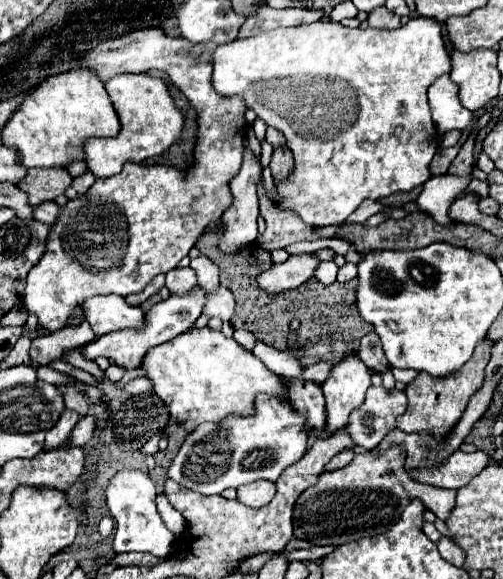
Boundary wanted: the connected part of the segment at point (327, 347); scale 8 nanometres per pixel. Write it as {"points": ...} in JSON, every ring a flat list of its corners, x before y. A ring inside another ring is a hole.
{"points":[[221,227,205,233,197,241,197,247,205,257,209,257,221,269,221,285,227,287,237,301,237,311,231,317,231,325,235,329,247,329,247,331,255,333,255,337,259,341,263,341,265,345,279,349,279,351,287,351,289,323,293,319,298,319,300,322,297,330,298,341,302,344,299,351,304,353,299,360,304,369,318,363,321,359,333,361,333,357,335,357,337,361,341,361,341,357,345,357,347,353,357,353,361,337,365,333,373,331,373,327,367,321,361,321,361,315,357,313,357,307,355,307,357,279,353,279,345,285,341,285,341,283,321,285,312,277,300,285,298,290,285,291,285,293,271,297,271,295,263,293,261,289,257,289,257,283,255,283,257,275,263,269,269,269,273,265,271,253,265,253,259,247,255,249,253,245,241,249,235,255,221,253,221,249,217,247,219,239,221,239],[341,305,347,305,347,307,341,307]]}

